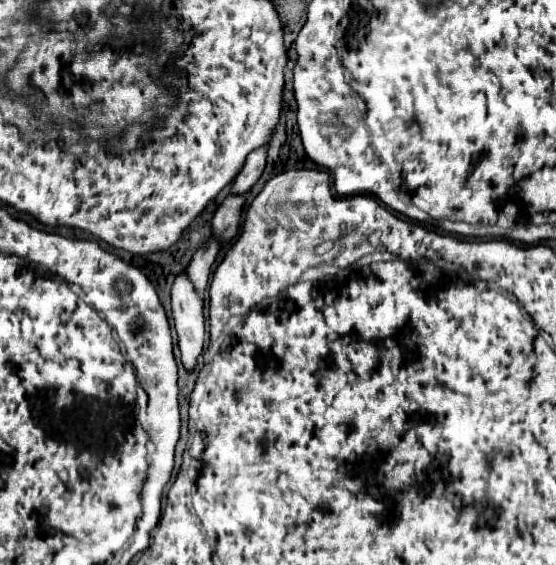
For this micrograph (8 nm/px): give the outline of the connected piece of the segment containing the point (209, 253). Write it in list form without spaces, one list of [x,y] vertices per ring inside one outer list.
[[[210,239],[204,247],[200,247],[200,249],[194,253],[194,257],[192,257],[192,261],[190,261],[188,269],[186,269],[190,281],[194,283],[194,289],[196,289],[198,293],[204,293],[204,289],[208,287],[210,269],[212,269],[212,263],[214,263],[218,251],[220,251],[220,245]]]

